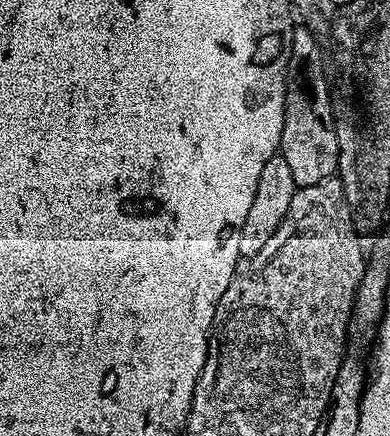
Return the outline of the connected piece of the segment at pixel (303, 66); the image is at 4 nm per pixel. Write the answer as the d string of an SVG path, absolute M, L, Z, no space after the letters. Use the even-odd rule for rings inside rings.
M300 25L293 26L288 58L288 92L278 154L286 157L286 165L290 165L290 173L297 187L318 185L318 181L326 181L337 174L340 166L340 146L336 136L336 120L337 116L334 113L332 115L332 95L328 92L327 81L324 80L324 53L320 49L320 43L314 32L307 31Z

